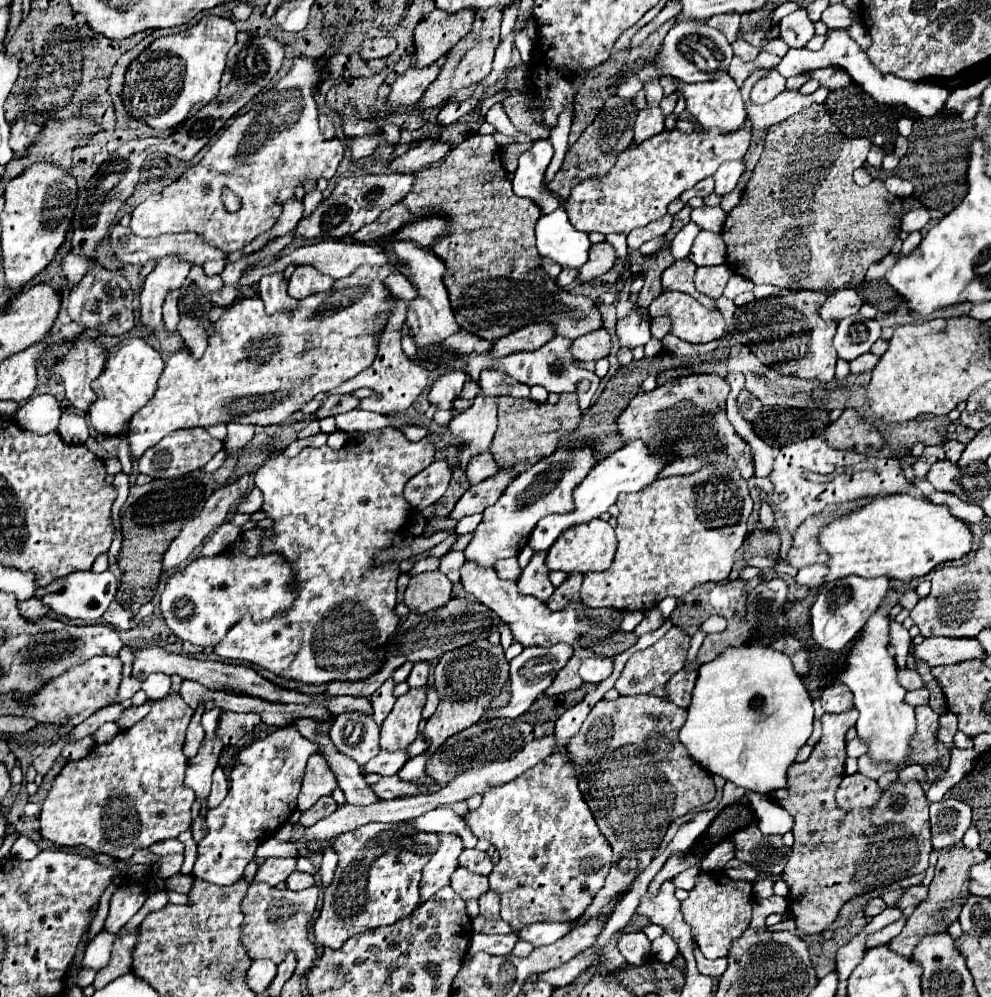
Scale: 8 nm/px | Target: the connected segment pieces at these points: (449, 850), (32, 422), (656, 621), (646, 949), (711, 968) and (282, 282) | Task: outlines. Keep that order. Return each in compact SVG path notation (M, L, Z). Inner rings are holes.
M440 833L440 847L432 855L430 863L422 871L422 885L420 885L420 903L428 901L438 889L450 885L452 873L458 869L458 857L464 849L462 839L456 835Z
M34 395L16 415L16 425L34 433L56 431L60 420L60 405L52 395Z
M654 607L654 609L648 609L646 611L646 617L644 617L644 621L634 629L634 633L636 635L644 635L644 633L652 633L652 631L656 631L656 629L660 629L662 627L662 623L664 623L664 617L662 617L662 613L660 613L660 609L658 607Z
M642 931L622 933L618 937L618 951L630 965L642 965L650 955L650 941Z
M696 947L696 963L698 963L698 971L708 977L720 977L728 967L727 958L706 959L698 947Z
M274 273L274 275L266 275L260 279L258 293L260 293L268 313L274 313L278 309L294 309L296 307L298 301L288 295L286 287L288 287L288 281L284 279L284 273Z

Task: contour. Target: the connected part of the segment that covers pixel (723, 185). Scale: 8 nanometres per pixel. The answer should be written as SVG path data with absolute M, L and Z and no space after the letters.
M728 161L728 163L722 163L720 165L720 169L716 171L716 193L730 193L734 187L736 187L736 183L738 183L738 179L740 179L740 175L744 173L744 163L742 161Z

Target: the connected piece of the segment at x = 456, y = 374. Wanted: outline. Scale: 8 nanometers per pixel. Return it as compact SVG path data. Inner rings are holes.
M448 371L434 381L434 385L428 393L428 399L430 399L432 405L438 407L438 411L434 413L434 421L438 425L446 425L454 417L452 411L450 411L452 401L460 395L466 379L468 379L468 375L464 371Z

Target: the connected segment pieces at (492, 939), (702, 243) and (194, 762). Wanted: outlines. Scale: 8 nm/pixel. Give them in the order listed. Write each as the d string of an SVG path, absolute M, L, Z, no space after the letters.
M474 933L470 943L470 955L476 951L486 951L490 955L508 955L512 953L518 937L516 935L482 935Z
M702 230L694 240L688 257L696 265L722 265L726 263L726 245L720 235Z
M212 709L202 715L202 727L206 729L206 737L200 745L198 755L188 761L188 769L186 769L186 785L196 791L196 799L200 801L206 801L210 795L212 773L218 767L218 755L224 747L220 739L216 739L220 713L222 709Z

